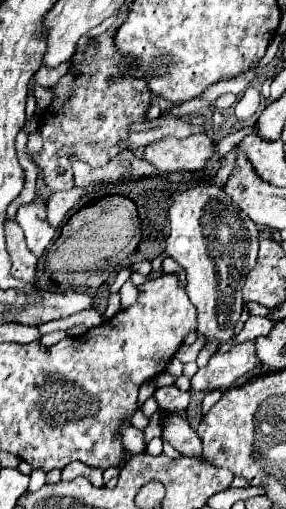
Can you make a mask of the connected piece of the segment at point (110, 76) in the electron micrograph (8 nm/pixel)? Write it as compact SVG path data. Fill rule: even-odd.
M101 34L99 46L93 52L87 48L87 60L83 64L71 66L55 86L53 104L47 108L39 130L43 134L43 150L35 156L35 164L41 168L45 184L51 190L69 190L73 188L73 172L67 156L59 158L57 150L63 146L73 146L75 156L91 166L107 164L115 154L121 152L121 144L127 138L127 128L133 122L145 120L147 104L151 100L151 90L145 80L131 76L129 68L131 58L123 58L115 50L113 36Z

